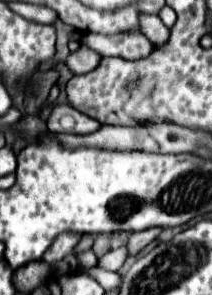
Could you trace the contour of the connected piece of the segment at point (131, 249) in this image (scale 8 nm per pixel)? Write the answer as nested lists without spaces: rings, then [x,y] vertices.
[[[147,229],[141,233],[131,233],[129,245],[127,245],[127,257],[135,257],[147,243],[151,243],[155,237],[159,237],[161,229]]]

